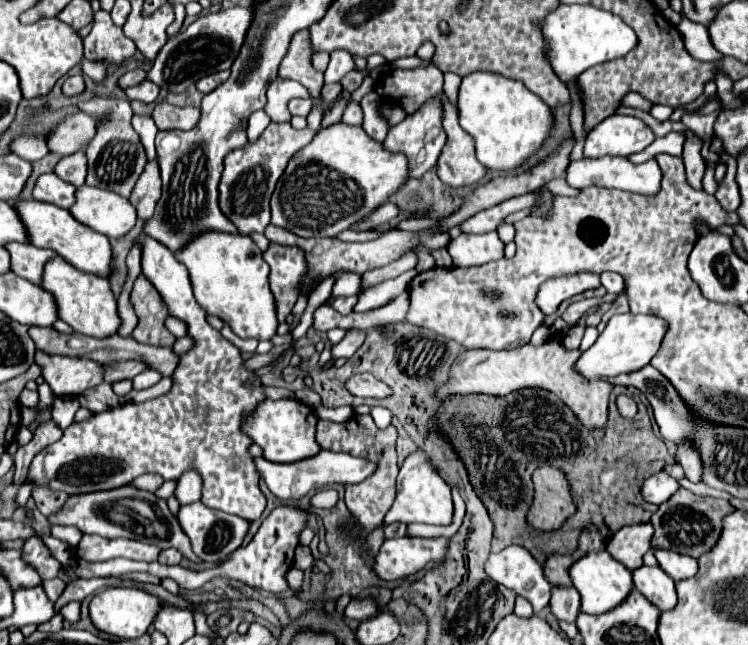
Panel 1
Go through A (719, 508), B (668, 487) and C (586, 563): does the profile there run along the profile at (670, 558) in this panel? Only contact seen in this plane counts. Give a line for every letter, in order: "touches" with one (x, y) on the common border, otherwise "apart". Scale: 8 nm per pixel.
A: touches (677, 552)
B: apart
C: apart

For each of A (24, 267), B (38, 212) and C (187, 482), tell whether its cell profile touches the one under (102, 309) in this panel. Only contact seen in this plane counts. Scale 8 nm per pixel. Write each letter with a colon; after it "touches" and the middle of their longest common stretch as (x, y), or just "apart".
A: touches (44, 269)
B: touches (81, 270)
C: apart

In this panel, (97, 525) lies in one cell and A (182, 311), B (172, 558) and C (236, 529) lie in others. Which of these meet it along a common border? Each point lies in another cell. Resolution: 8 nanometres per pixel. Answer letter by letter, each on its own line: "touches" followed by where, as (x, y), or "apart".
A: touches (100, 490)
B: touches (174, 549)
C: touches (187, 537)

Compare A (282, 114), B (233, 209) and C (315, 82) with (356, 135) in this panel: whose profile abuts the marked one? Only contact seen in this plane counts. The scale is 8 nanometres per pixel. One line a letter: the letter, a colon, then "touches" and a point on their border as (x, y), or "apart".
A: apart
B: touches (283, 173)
C: apart

